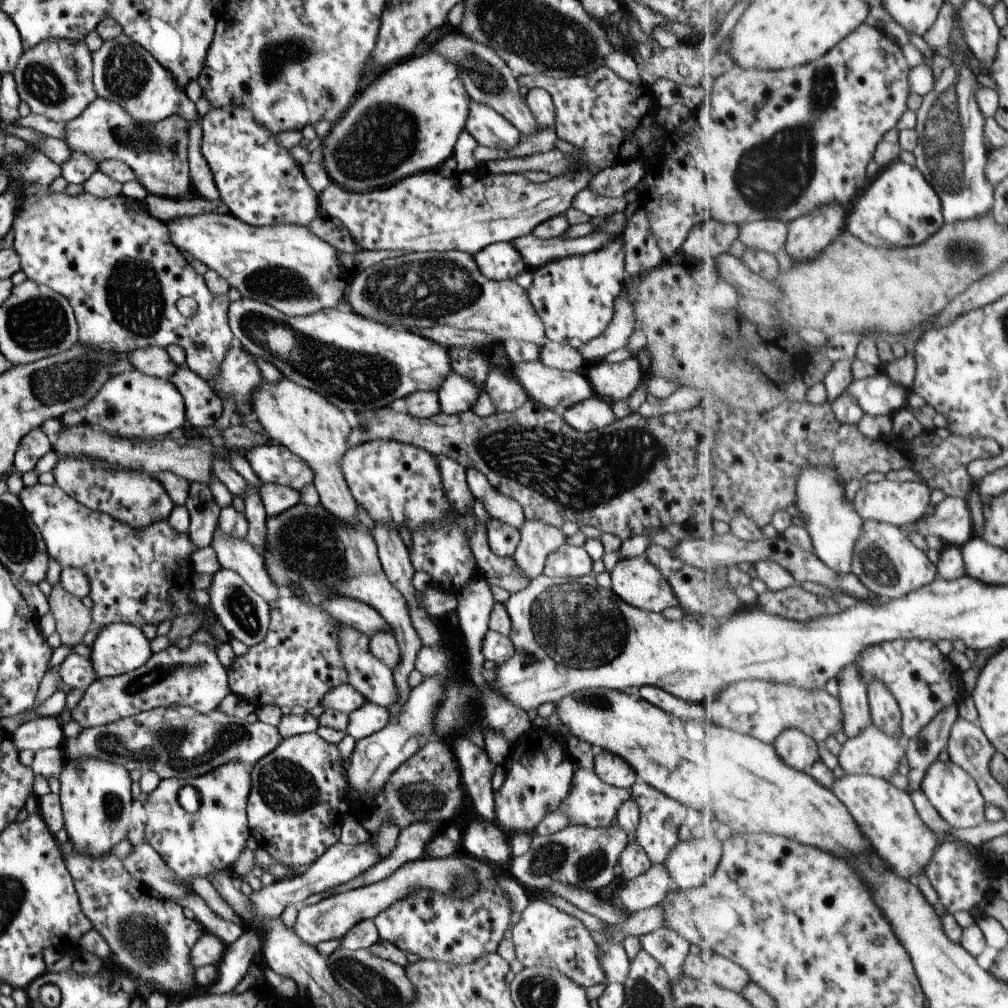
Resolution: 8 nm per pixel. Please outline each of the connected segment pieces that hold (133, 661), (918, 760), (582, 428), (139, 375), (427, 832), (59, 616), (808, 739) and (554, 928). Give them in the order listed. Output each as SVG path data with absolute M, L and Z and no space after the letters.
M112 623L98 630L88 657L92 662L94 672L96 672L96 680L98 680L99 678L115 677L132 672L144 666L152 654L150 641L144 636L141 628L136 628L132 624Z
M954 705L944 709L940 716L928 724L920 738L909 740L907 756L910 758L910 793L923 790L922 784L928 776L928 771L940 758L944 750L948 750L952 731L959 719L958 706Z
M596 394L561 410L560 415L572 428L583 433L604 428L617 419L612 405Z
M137 369L132 370L132 372L125 371L110 378L100 388L100 392L86 404L84 412L86 412L85 424L103 429L110 435L120 438L159 439L166 434L171 436L174 432L180 432L188 424L184 398L174 383L168 379L144 374Z
M414 822L408 828L402 828L402 830L399 830L396 846L388 858L379 860L372 868L357 876L354 880L350 880L347 884L335 886L334 890L338 893L344 893L346 890L384 880L393 872L396 872L404 863L422 859L425 856L428 842L444 826L438 822Z
M61 583L52 587L47 599L61 644L74 646L82 643L92 622L91 609L82 603L81 598L66 592Z
M786 730L776 740L775 747L784 762L800 772L810 773L814 765L822 760L818 741L803 730Z
M542 900L530 901L521 911L520 920L511 931L516 959L526 968L532 966L554 968L585 989L597 984L606 985L609 982L598 962L598 944L594 942L586 926L565 911L558 910L557 907Z

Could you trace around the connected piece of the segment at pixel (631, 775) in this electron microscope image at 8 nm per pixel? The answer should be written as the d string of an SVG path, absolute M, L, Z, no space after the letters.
M608 750L596 751L592 770L602 782L616 788L630 789L639 780L634 769L627 762Z

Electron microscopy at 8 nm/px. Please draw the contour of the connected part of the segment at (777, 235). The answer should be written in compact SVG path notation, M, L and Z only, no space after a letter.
M759 220L741 226L741 239L748 247L776 254L787 247L789 228L781 220Z

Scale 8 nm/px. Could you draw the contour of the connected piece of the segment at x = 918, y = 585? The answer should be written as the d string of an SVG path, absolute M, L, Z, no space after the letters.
M866 519L864 536L859 540L859 548L854 559L853 572L875 594L886 600L906 598L938 579L939 565L934 564L928 554L908 538L908 531L895 524Z

